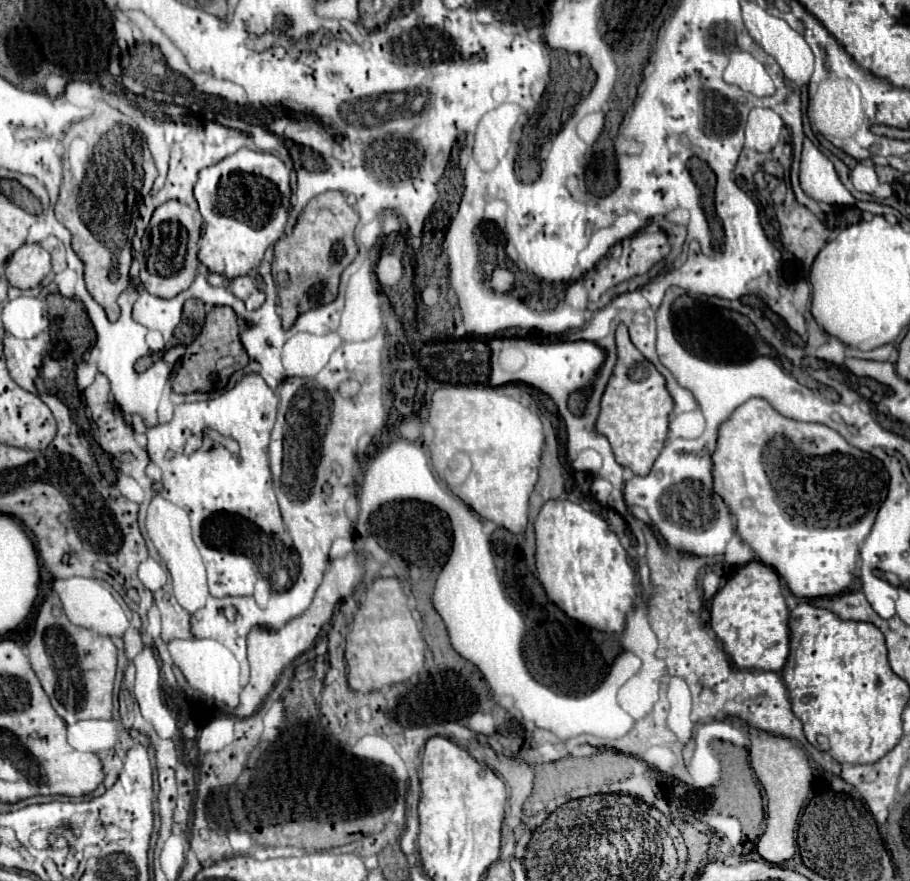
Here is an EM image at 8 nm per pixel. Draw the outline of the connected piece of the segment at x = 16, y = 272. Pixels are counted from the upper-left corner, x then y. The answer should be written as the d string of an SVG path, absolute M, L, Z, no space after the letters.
M24 243L8 261L6 277L12 287L34 289L50 273L50 253L40 245Z

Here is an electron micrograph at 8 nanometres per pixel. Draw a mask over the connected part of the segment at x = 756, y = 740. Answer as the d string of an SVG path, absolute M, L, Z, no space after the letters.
M758 733L756 737L752 737L750 763L768 797L768 817L766 817L768 825L756 849L758 849L758 855L768 863L782 865L784 861L792 859L796 853L796 847L798 847L796 827L808 797L812 793L812 781L815 783L816 777L806 757L806 751L798 745L798 741L786 739L780 735Z

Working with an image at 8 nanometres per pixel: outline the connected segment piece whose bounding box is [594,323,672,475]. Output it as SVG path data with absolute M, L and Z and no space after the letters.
M624 323L616 327L618 361L608 379L606 391L600 401L600 413L596 419L596 433L610 441L616 461L622 467L632 469L636 475L648 475L652 469L668 433L668 415L672 411L672 397L666 391L664 377L656 367L632 345Z

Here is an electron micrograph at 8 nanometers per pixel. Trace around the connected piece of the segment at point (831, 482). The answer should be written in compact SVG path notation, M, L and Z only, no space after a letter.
M756 397L756 399L748 399L736 411L732 411L732 415L724 423L720 423L718 439L716 439L716 451L712 455L712 463L714 463L714 469L712 469L714 493L724 499L724 503L730 509L730 513L736 517L736 529L738 529L740 539L746 545L750 545L750 549L754 551L758 561L774 567L778 571L778 575L786 579L790 591L796 597L800 597L800 599L832 597L832 595L840 595L840 593L844 593L848 589L848 585L854 579L854 569L856 569L856 557L858 557L860 543L870 533L870 527L872 527L872 523L876 519L878 507L886 499L886 493L888 493L888 473L886 473L886 469L884 469L880 459L876 459L870 453L864 453L864 451L852 447L834 429L830 429L826 425L820 425L820 423L800 423L800 421L782 417L766 399L758 399Z

